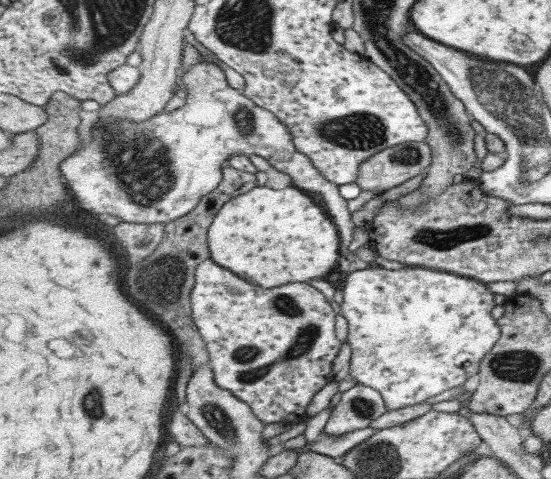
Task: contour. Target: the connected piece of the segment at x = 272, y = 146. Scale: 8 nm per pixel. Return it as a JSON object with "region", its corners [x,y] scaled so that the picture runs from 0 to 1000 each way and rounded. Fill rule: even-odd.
{"region":[[[361,127],[328,152],[328,171],[339,186],[334,219],[305,240],[285,240],[260,257],[205,253],[201,261],[180,257],[165,263],[163,294],[120,332],[111,349],[122,372],[127,399],[136,399],[151,436],[180,449],[216,453],[227,466],[310,466],[354,438],[376,405],[401,386],[407,353],[416,330],[426,322],[470,324],[503,357],[523,363],[539,392],[579,403],[588,413],[592,436],[619,482],[621,511],[632,514],[644,499],[644,466],[630,418],[615,401],[615,384],[599,380],[566,332],[543,313],[532,292],[530,273],[495,234],[470,223],[443,198],[423,186],[401,138],[383,127]]]}

